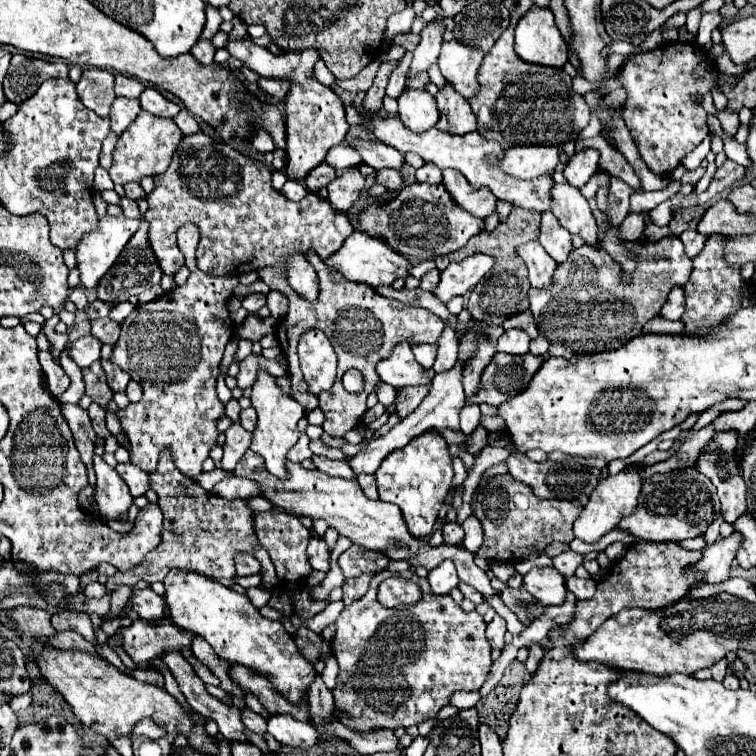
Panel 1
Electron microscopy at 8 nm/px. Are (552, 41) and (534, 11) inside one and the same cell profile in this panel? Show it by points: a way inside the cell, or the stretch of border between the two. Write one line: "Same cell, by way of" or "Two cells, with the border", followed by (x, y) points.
Same cell, by way of (541, 26)

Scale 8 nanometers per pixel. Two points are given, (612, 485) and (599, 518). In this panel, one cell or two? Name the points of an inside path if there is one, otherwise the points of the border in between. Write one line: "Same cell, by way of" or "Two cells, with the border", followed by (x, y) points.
Same cell, by way of (608, 502)

